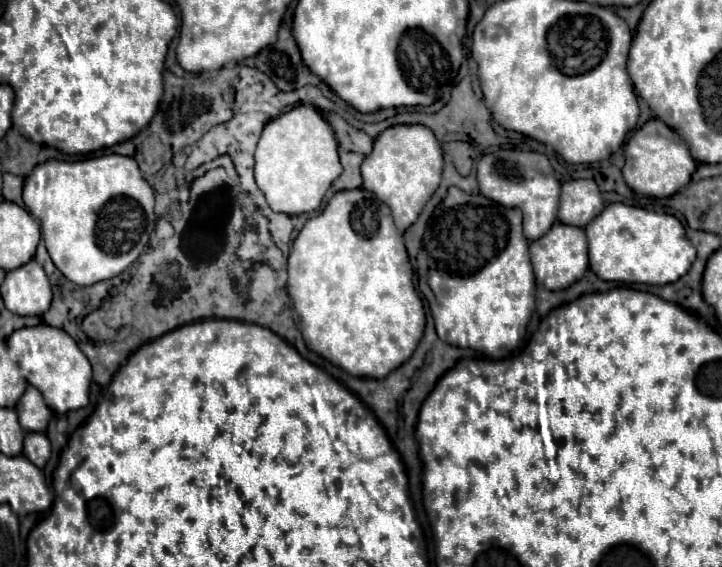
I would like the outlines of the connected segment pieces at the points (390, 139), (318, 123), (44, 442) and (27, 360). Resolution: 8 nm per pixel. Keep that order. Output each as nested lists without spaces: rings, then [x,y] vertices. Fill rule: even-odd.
[[[398,125],[386,129],[376,141],[374,151],[362,163],[364,189],[374,193],[392,209],[394,223],[404,233],[420,215],[442,179],[442,149],[434,133],[424,125]]]
[[[298,105],[278,119],[272,119],[262,131],[254,159],[258,189],[264,193],[272,211],[286,215],[316,211],[332,181],[342,173],[338,141],[332,127],[314,107],[308,105]]]
[[[26,433],[24,457],[28,457],[36,467],[44,467],[50,459],[50,441],[44,433]]]
[[[42,323],[38,327],[24,327],[14,331],[6,343],[9,357],[20,365],[26,381],[44,395],[44,401],[52,411],[66,413],[88,405],[92,367],[76,341],[66,331]]]

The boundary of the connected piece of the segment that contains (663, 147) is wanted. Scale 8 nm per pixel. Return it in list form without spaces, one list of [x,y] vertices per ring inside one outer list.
[[[650,119],[646,125],[642,125],[626,143],[624,155],[624,181],[632,191],[648,197],[672,197],[690,181],[692,173],[696,171],[696,161],[692,159],[688,145],[668,125],[660,123],[660,119]]]

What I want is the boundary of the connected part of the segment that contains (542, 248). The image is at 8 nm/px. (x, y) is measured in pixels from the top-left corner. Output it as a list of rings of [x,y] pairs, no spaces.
[[[556,221],[544,237],[530,243],[530,259],[532,259],[536,283],[540,283],[542,287],[546,287],[550,291],[566,289],[572,283],[576,283],[578,279],[582,279],[582,275],[588,269],[586,235],[580,227],[572,227],[572,225],[564,225],[564,223]]]

